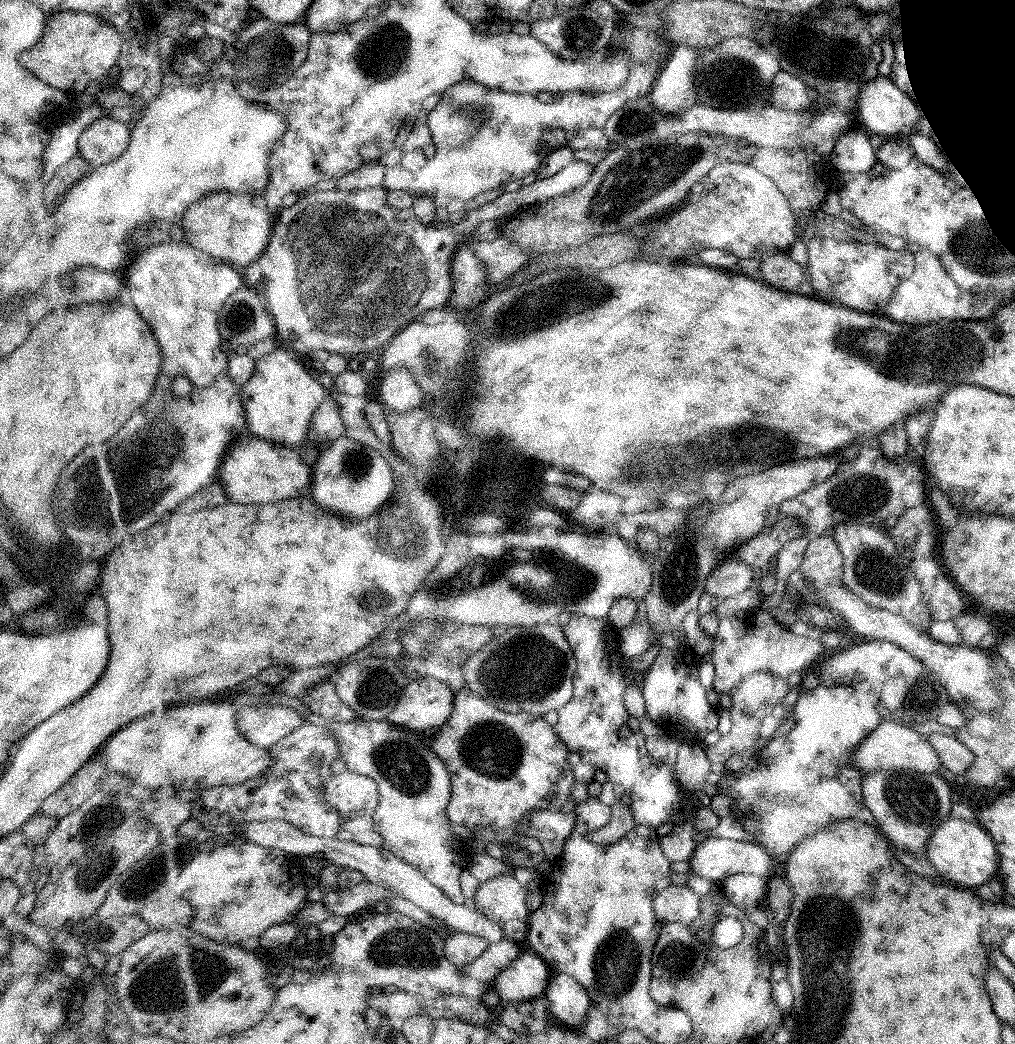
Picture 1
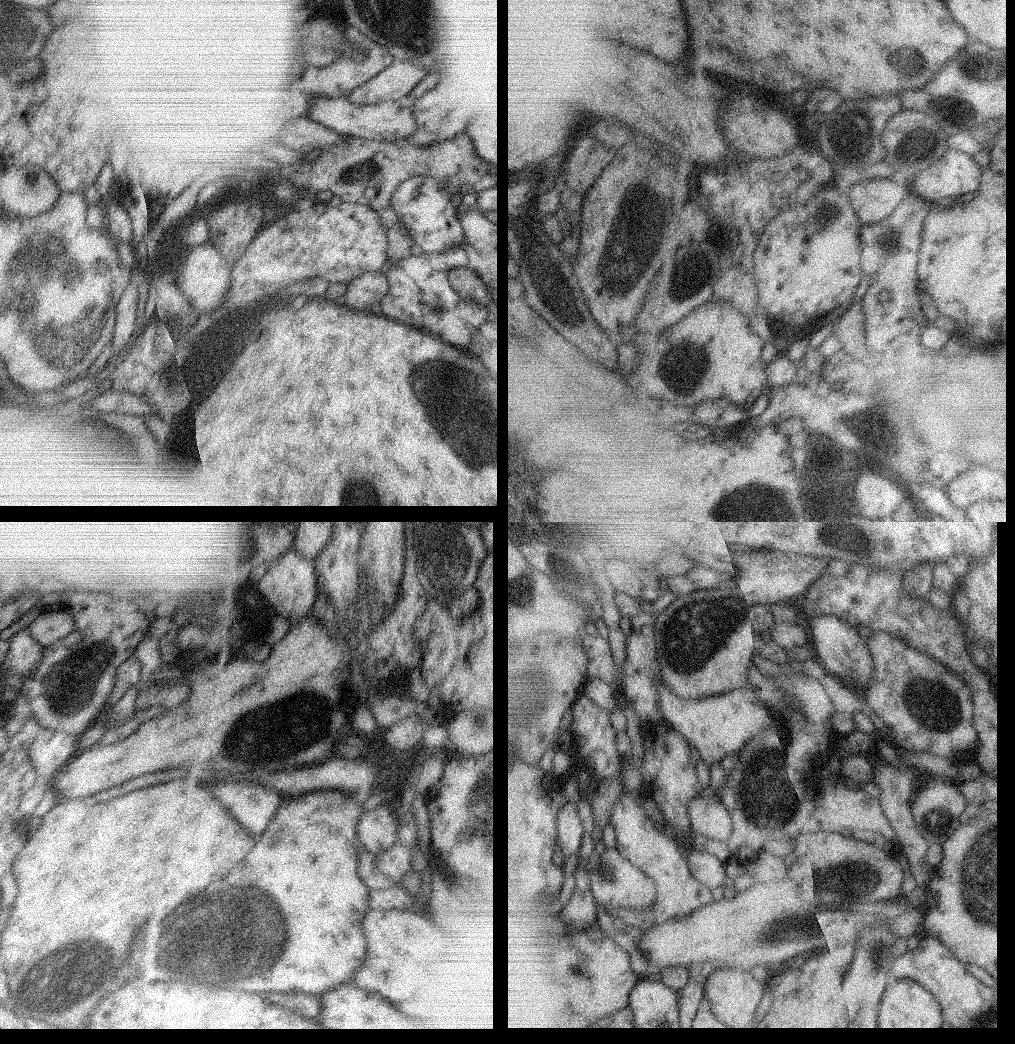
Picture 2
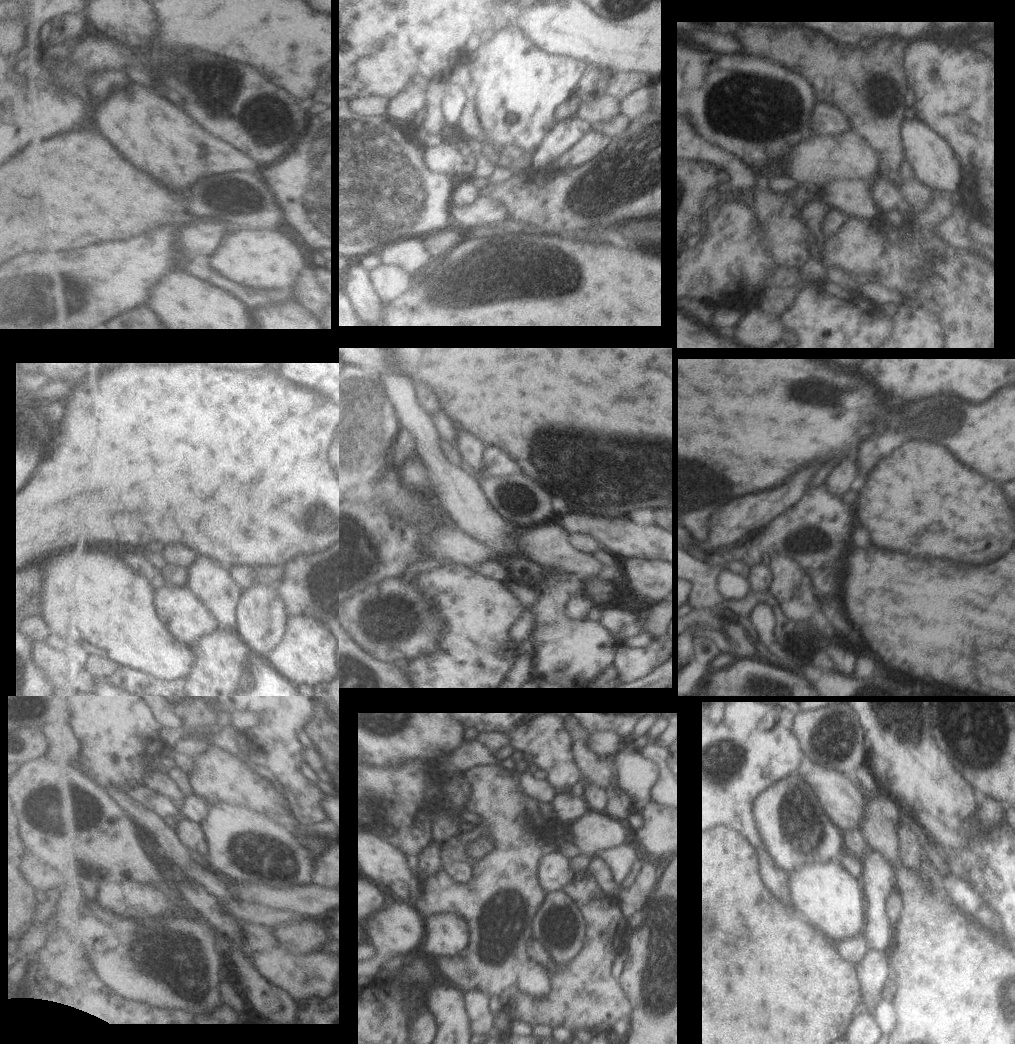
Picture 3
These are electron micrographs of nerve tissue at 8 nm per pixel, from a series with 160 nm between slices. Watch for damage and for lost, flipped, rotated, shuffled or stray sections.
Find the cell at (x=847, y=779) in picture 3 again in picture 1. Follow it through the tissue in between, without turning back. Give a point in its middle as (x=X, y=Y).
(x=894, y=746)

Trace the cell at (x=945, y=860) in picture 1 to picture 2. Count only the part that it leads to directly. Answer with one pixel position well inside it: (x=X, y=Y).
(x=911, y=1019)

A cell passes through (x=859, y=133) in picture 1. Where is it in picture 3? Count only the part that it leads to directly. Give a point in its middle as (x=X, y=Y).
(x=855, y=197)

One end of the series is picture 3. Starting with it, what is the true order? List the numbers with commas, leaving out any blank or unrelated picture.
3, 1, 2

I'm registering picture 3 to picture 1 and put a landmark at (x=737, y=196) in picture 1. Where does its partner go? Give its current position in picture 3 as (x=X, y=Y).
(x=728, y=239)

